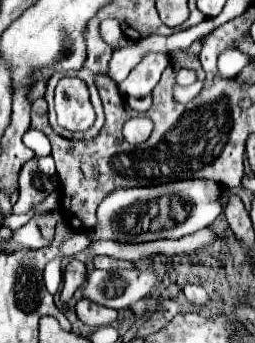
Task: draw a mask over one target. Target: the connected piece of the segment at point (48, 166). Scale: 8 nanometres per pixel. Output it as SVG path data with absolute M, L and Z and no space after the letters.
M34 156L34 162L38 164L38 170L42 172L42 174L46 174L46 176L54 176L56 174L56 170L54 170L54 160L52 160L52 156L46 156L46 158L40 158L40 156Z

